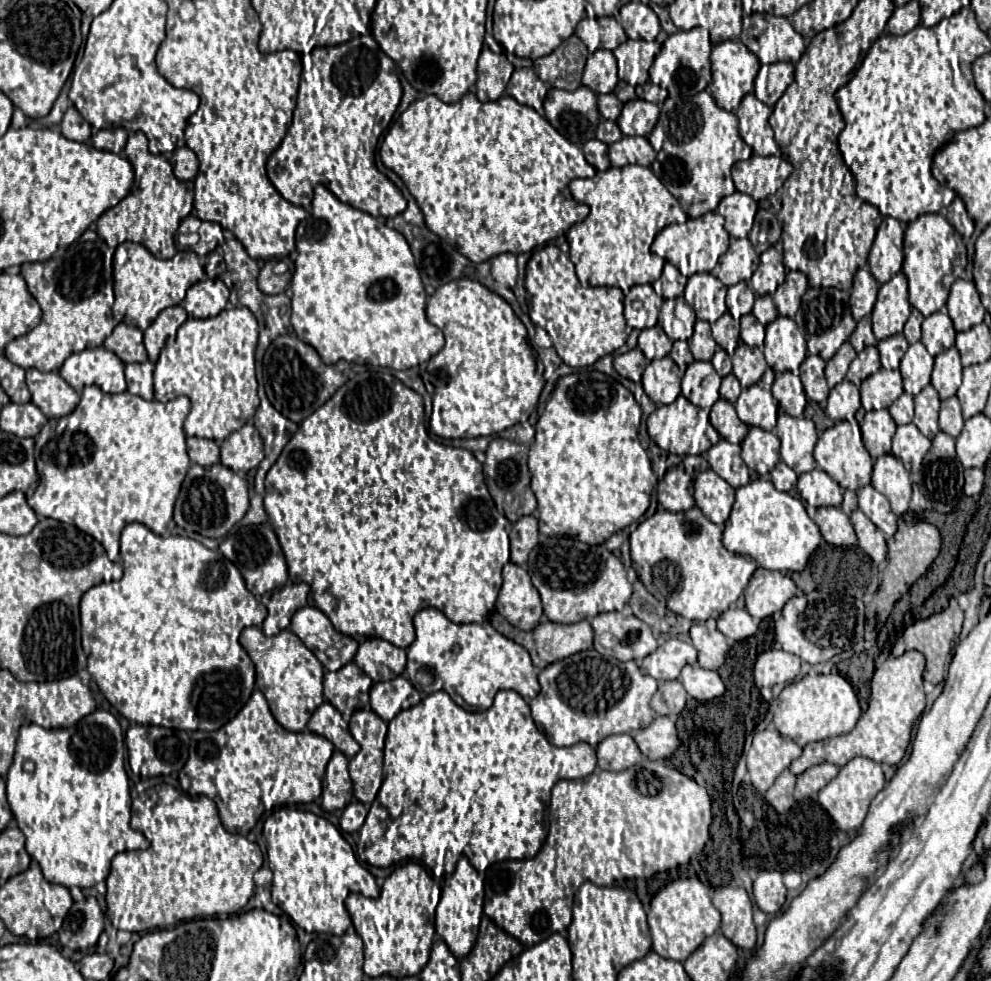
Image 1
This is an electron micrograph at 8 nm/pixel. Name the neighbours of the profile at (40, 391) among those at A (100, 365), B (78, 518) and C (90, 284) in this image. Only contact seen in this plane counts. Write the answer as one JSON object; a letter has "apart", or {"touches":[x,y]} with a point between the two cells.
{"A":{"touches":[67,383]},"B":{"touches":[76,404]},"C":{"touches":[41,371]}}

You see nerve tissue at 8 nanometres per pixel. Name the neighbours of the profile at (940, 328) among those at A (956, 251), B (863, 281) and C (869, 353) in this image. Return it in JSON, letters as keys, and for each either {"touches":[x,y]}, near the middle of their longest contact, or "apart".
{"A":{"touches":[934,312]},"B":"apart","C":"apart"}

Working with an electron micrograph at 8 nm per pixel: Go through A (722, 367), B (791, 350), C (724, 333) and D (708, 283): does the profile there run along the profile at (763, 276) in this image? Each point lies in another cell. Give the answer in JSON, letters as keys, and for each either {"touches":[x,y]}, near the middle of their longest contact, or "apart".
{"A":"apart","B":"apart","C":"apart","D":"apart"}

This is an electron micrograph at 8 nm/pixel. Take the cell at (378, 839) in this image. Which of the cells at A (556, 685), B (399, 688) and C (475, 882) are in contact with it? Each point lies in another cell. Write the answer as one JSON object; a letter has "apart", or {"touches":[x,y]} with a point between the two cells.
{"A":{"touches":[548,738]},"B":{"touches":[406,709]},"C":{"touches":[456,866]}}

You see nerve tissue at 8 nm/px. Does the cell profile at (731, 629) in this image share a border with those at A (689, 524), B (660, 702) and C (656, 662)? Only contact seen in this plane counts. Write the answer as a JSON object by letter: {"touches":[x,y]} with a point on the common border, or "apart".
{"A":{"touches":[726,609]},"B":"apart","C":"apart"}

